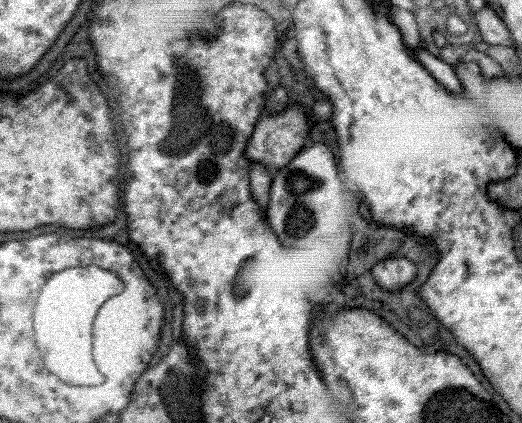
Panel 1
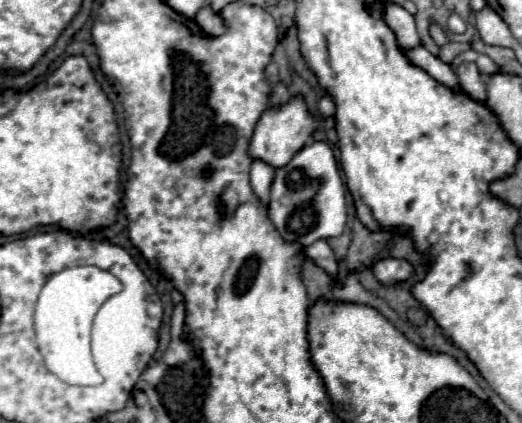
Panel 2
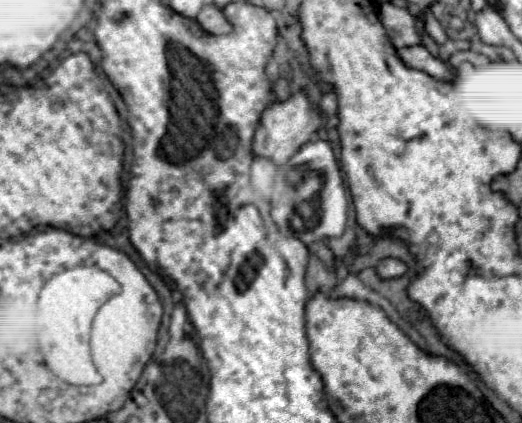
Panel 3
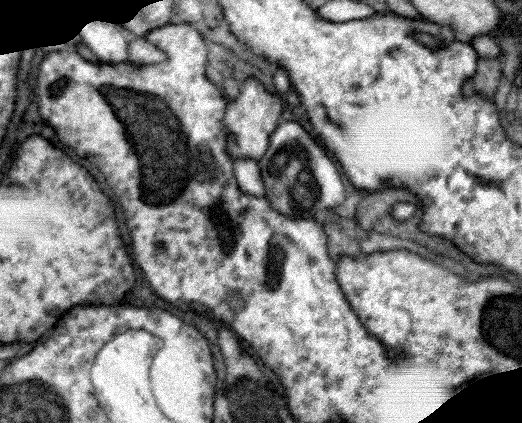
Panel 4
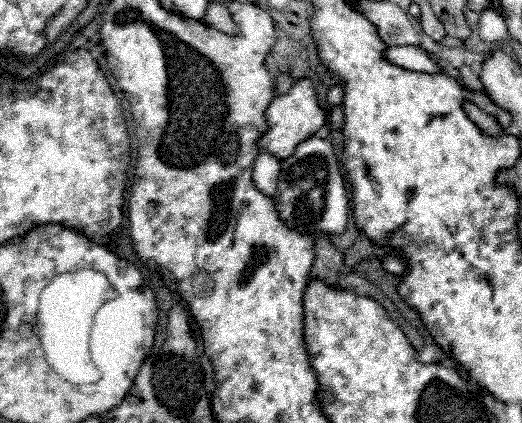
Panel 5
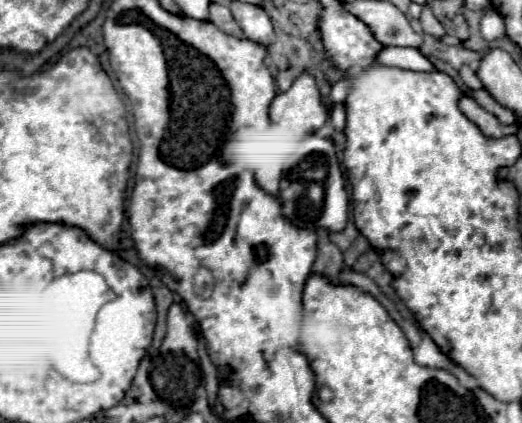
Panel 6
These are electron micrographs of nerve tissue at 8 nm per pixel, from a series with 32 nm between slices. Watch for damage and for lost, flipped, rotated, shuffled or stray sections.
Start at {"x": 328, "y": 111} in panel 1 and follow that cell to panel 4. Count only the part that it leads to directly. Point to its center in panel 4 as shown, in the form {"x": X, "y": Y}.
{"x": 282, "y": 81}

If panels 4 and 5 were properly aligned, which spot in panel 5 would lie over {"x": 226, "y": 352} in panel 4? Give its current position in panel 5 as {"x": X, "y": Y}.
{"x": 173, "y": 326}

